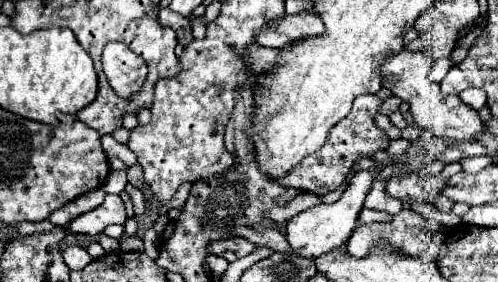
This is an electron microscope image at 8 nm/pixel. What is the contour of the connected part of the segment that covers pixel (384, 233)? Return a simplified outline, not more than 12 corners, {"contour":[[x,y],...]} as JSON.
{"contour":[[403,208],[391,222],[359,224],[349,238],[353,258],[389,246],[421,256],[431,244],[425,218]]}

